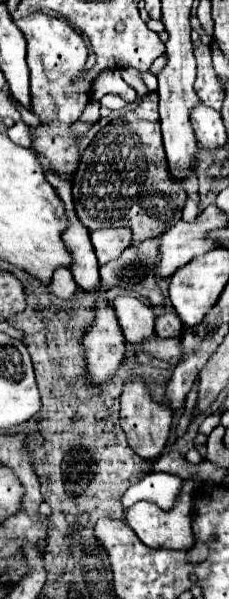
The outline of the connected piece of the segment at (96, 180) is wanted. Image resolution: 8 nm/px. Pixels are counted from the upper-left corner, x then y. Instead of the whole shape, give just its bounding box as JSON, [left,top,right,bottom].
[71,93,187,243]

